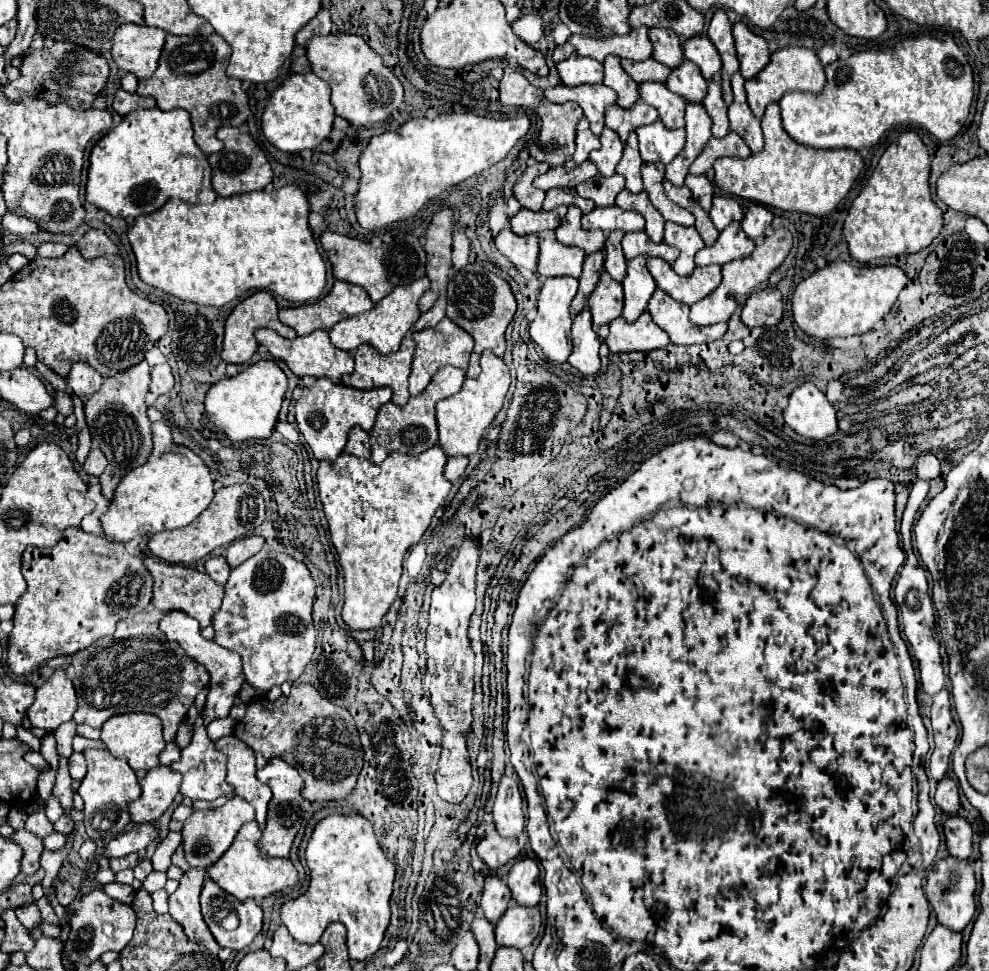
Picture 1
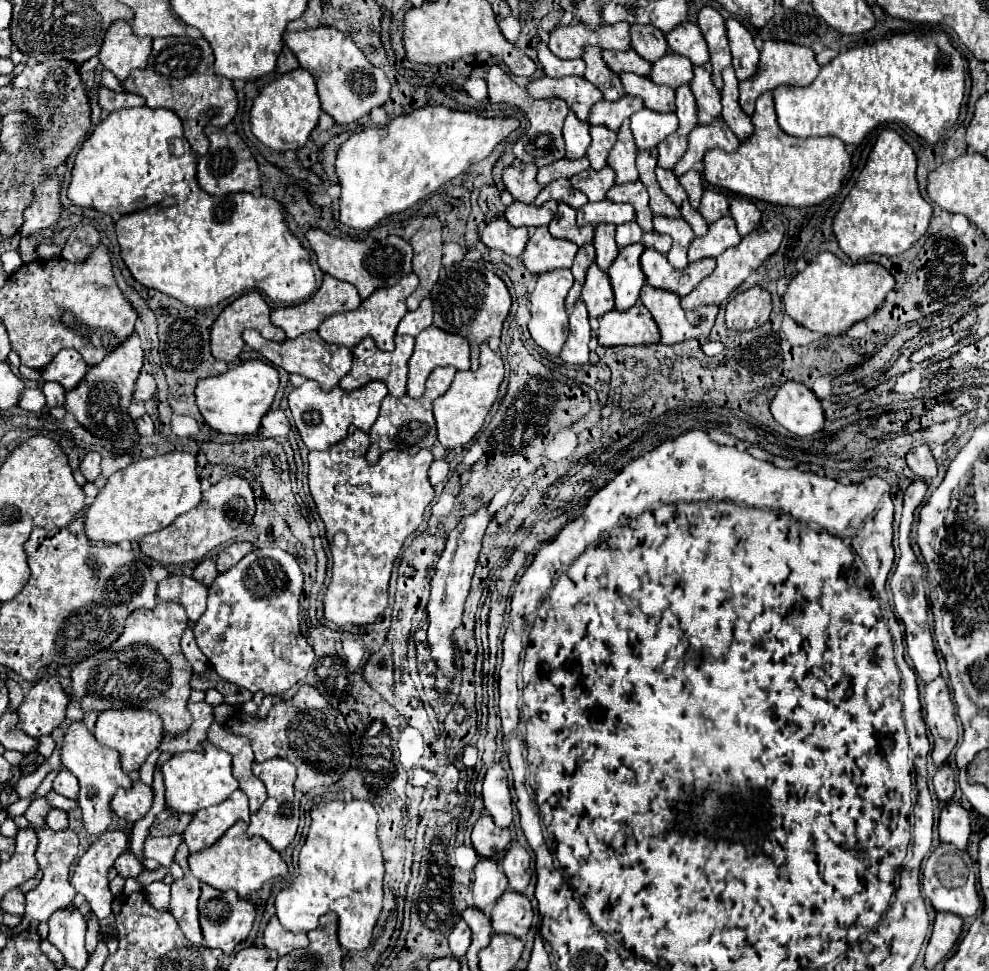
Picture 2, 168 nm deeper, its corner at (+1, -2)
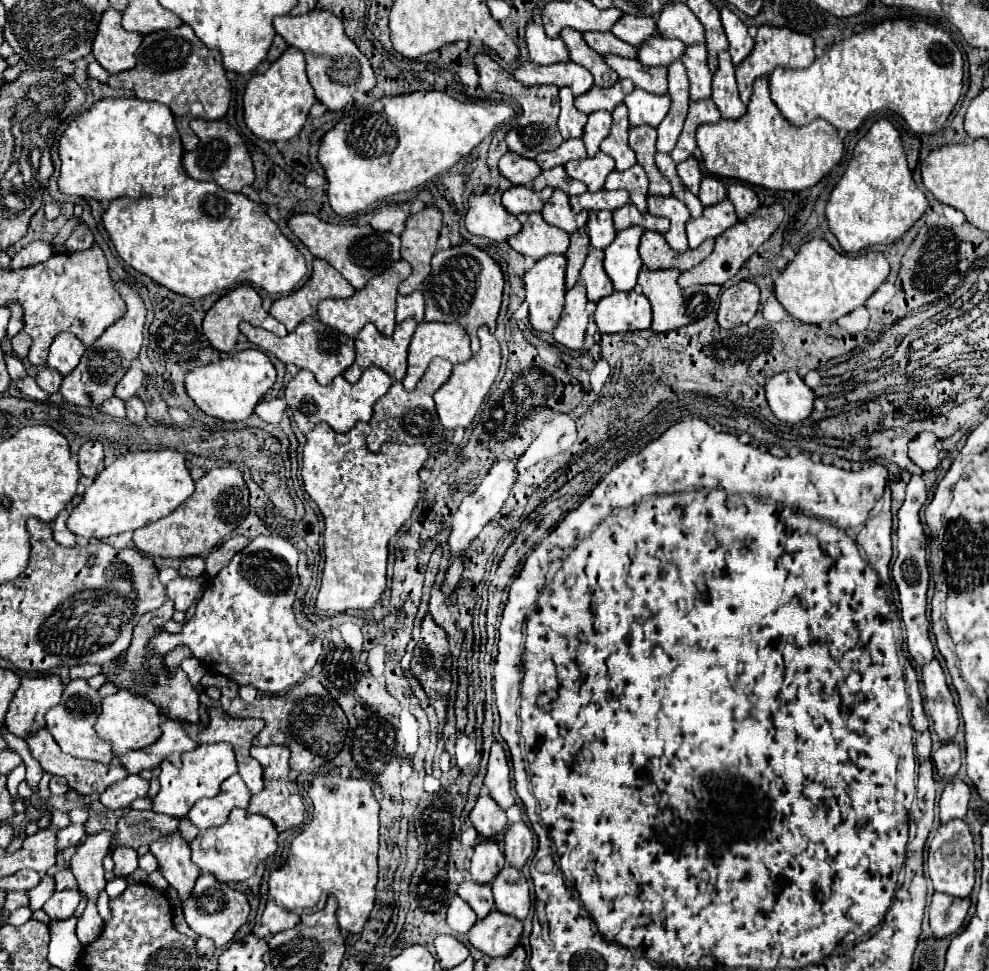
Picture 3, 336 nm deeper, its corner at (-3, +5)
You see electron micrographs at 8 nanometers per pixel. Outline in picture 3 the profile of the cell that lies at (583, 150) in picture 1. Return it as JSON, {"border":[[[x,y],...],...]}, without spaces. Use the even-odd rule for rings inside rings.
{"border":[[[563,87],[559,89],[559,97],[561,97],[561,113],[559,113],[559,133],[563,135],[563,139],[581,139],[583,137],[583,125],[587,123],[587,115],[579,113],[575,109],[575,97],[571,93],[571,89]]]}

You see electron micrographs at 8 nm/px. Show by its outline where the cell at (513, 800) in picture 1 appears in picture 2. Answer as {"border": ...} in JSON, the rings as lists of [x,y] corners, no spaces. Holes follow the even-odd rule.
{"border":[[[493,764],[485,774],[483,788],[485,788],[485,808],[491,814],[493,822],[499,828],[509,828],[513,820],[513,810],[507,786],[507,772],[499,764]]]}

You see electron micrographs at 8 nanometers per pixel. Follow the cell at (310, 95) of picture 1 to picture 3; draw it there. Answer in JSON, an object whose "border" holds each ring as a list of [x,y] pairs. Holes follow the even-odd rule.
{"border":[[[289,47],[263,75],[255,75],[245,89],[245,123],[247,127],[265,141],[289,141],[303,129],[311,107],[317,103],[313,87],[309,85],[305,71],[305,55]]]}

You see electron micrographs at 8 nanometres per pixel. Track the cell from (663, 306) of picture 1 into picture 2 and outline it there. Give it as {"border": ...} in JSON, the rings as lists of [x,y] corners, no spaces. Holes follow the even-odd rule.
{"border":[[[645,284],[641,288],[639,300],[651,312],[651,316],[653,316],[657,328],[659,328],[659,334],[661,334],[661,340],[659,340],[661,344],[677,344],[677,342],[683,342],[683,340],[689,340],[689,338],[709,336],[709,332],[713,328],[713,322],[715,322],[715,316],[719,312],[719,306],[715,306],[715,304],[711,304],[711,306],[699,306],[695,310],[683,310],[675,292],[653,288],[649,284]]]}

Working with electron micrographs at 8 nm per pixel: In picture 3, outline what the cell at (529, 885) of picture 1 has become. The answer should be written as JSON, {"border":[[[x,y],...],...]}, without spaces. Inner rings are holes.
{"border":[[[513,823],[505,831],[503,839],[505,859],[509,865],[515,865],[517,869],[523,869],[527,859],[533,853],[533,833],[525,823]]]}

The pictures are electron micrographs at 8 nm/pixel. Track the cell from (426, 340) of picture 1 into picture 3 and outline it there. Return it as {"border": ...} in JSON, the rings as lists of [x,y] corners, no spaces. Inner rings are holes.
{"border":[[[421,323],[409,345],[409,367],[403,379],[405,389],[415,389],[433,357],[449,359],[451,363],[465,363],[471,359],[469,335],[455,323]]]}

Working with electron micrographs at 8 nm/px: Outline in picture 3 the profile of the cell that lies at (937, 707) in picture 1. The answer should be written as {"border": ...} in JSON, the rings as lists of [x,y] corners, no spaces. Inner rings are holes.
{"border":[[[937,659],[923,667],[921,681],[925,685],[927,715],[933,719],[933,729],[941,741],[951,741],[957,735],[959,727],[959,707],[951,695],[951,689],[945,681],[945,673]]]}

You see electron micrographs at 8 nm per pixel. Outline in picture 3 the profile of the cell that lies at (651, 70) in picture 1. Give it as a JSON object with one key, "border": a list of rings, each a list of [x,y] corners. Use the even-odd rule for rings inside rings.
{"border":[[[583,33],[585,41],[589,43],[591,49],[595,49],[599,55],[619,55],[619,57],[627,57],[627,59],[637,59],[637,49],[625,41],[621,41],[619,37],[615,37],[613,33]]]}

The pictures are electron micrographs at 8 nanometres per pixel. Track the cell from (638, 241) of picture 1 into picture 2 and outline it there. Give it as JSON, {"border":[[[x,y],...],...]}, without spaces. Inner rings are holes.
{"border":[[[635,220],[629,224],[619,224],[617,232],[615,232],[615,240],[617,240],[619,248],[641,242],[641,236],[643,236],[643,230],[639,228],[639,224],[635,224]]]}

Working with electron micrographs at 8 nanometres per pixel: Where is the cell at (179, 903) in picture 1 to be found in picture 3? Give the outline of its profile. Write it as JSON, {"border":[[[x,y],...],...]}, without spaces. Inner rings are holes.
{"border":[[[179,831],[161,837],[151,843],[151,853],[159,859],[159,871],[165,875],[171,887],[177,889],[177,907],[183,909],[183,901],[191,897],[191,889],[199,877],[199,867],[189,857],[189,843],[179,835]]]}

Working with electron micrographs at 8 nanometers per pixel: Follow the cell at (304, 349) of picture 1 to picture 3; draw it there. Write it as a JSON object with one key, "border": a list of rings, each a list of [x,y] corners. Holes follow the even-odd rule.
{"border":[[[307,317],[295,331],[291,331],[287,337],[279,339],[277,335],[261,329],[261,327],[253,327],[251,323],[241,323],[239,325],[241,333],[255,343],[257,347],[261,347],[263,351],[275,355],[279,361],[287,363],[295,363],[299,369],[307,369],[315,375],[315,379],[321,385],[329,385],[337,375],[343,375],[347,367],[351,367],[351,363],[355,361],[355,343],[351,337],[323,325],[317,317]]]}

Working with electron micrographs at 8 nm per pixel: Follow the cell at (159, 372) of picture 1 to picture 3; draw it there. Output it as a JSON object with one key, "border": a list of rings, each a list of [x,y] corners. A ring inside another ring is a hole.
{"border":[[[131,367],[131,369],[125,373],[125,377],[121,379],[121,383],[117,385],[115,397],[127,399],[127,397],[131,397],[131,395],[137,395],[137,391],[143,387],[145,379],[147,379],[147,375],[145,375],[139,367]]]}

